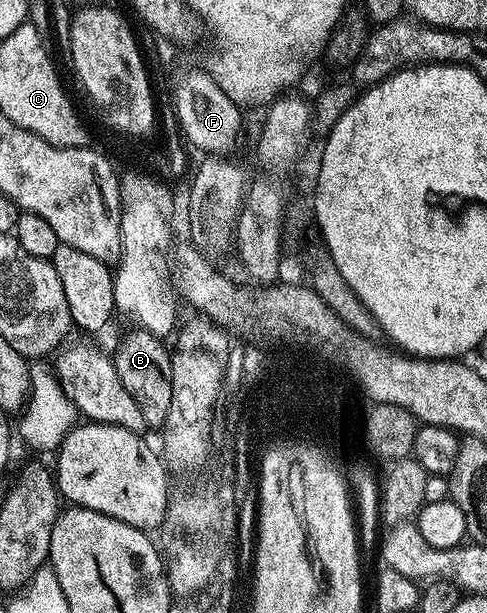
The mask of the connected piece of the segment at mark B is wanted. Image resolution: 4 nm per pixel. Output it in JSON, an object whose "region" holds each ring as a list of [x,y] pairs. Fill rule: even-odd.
{"region":[[[132,328],[128,335],[116,346],[116,354],[111,355],[114,368],[122,380],[123,387],[130,392],[142,412],[148,428],[163,427],[166,412],[170,412],[172,395],[172,355],[169,347],[164,347],[159,337],[143,328]]]}

